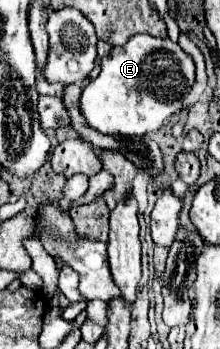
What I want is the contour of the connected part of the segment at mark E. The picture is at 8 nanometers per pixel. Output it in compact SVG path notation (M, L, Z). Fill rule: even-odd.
M134 35L122 47L112 47L110 55L106 55L100 63L100 75L92 79L80 97L80 113L92 129L98 129L104 135L146 135L150 131L158 131L170 117L174 117L180 109L180 97L184 99L190 93L194 83L194 61L186 55L178 43L170 39L158 39L150 35Z

